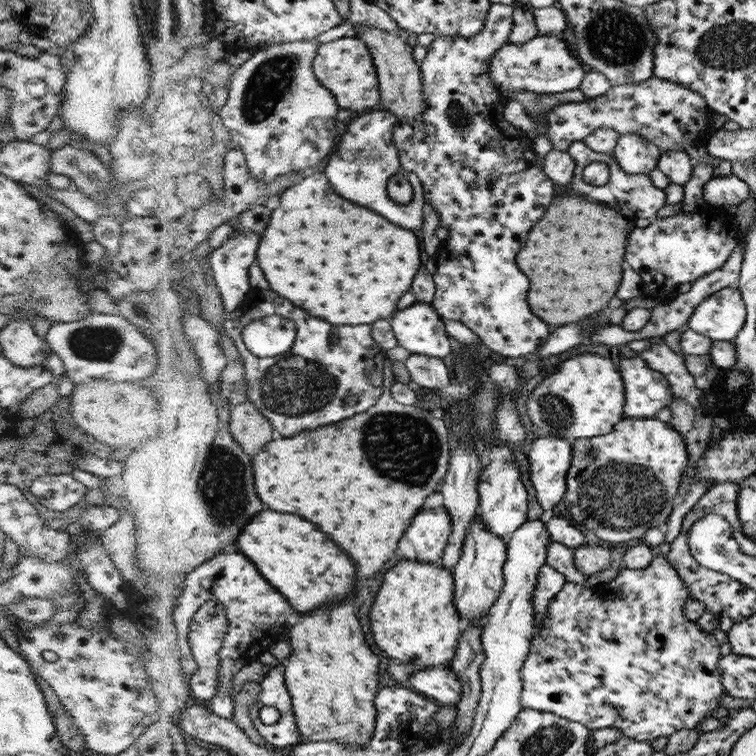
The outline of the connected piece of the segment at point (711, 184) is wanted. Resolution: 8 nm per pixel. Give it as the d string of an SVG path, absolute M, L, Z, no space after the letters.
M734 174L728 176L713 176L705 185L703 197L705 204L710 205L738 205L753 194L747 182L736 177Z

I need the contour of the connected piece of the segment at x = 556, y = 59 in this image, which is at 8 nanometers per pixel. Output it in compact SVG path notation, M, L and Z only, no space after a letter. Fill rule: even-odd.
M536 35L533 39L522 44L506 43L495 55L490 57L487 67L493 86L501 94L509 94L513 89L525 89L537 94L553 96L556 93L566 93L576 90L586 75L584 65L578 60L568 44L567 35ZM565 36L565 40L560 40Z

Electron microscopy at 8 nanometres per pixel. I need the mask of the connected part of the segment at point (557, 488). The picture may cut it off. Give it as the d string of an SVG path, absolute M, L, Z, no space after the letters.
M538 436L528 448L530 482L536 490L538 503L544 509L545 513L540 518L544 523L553 516L552 508L556 507L562 498L566 498L566 472L570 468L570 460L573 460L573 446L562 438Z

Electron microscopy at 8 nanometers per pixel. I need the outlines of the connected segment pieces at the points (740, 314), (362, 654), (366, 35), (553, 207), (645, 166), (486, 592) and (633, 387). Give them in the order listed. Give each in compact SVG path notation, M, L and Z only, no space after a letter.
M727 287L702 301L687 324L694 332L713 341L733 342L746 320L747 306L742 292L736 287Z
M358 590L354 598L346 604L334 602L319 609L298 615L288 630L287 640L293 647L291 656L284 660L286 666L286 684L292 691L294 710L302 741L338 742L350 744L352 748L366 748L378 734L378 718L380 711L376 707L376 699L380 687L380 656L368 644L366 632L362 630L360 617L356 614L356 604L362 592Z
M362 25L355 28L358 30L358 37L367 42L375 56L375 63L381 80L383 104L388 111L392 111L400 119L403 118L403 120L412 124L429 108L424 94L422 66L419 62L416 62L413 48L396 32Z
M557 196L547 208L548 214L520 250L520 270L532 278L532 294L528 294L532 310L552 324L580 322L592 312L608 310L618 294L628 234L636 230L636 221L581 196Z
M636 133L619 135L612 153L619 167L628 174L650 174L662 156L659 146Z
M475 517L475 522L471 528L467 538L465 538L465 545L463 546L463 556L459 564L452 570L455 579L455 606L458 607L459 618L462 625L468 625L468 622L482 622L482 629L487 620L489 610L501 596L503 586L505 585L505 574L503 573L503 566L507 560L507 544L502 541L500 536L492 534L487 529L483 518Z
M640 356L624 358L620 362L624 384L628 384L628 410L632 418L654 418L660 410L668 408L673 390L667 377L652 370Z

